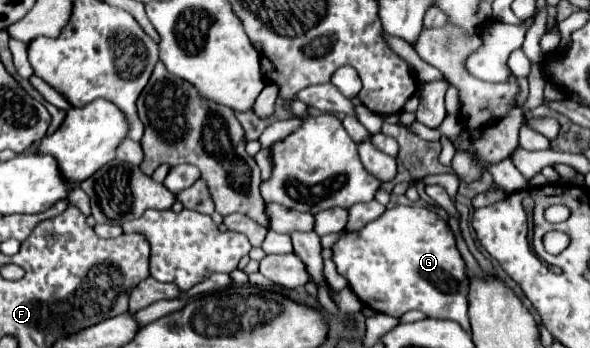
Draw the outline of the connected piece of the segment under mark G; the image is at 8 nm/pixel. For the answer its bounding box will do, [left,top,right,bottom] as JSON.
[332,206,470,332]

